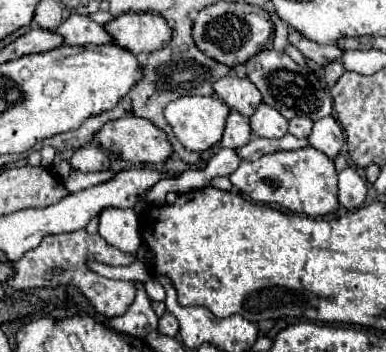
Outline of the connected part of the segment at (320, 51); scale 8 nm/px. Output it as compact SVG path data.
M290 31L288 41L290 41L290 45L294 45L306 59L310 59L310 61L316 63L316 65L332 63L332 61L336 61L336 59L342 55L342 51L340 51L334 43L320 45L320 43L314 43L314 41L302 37L298 31Z

